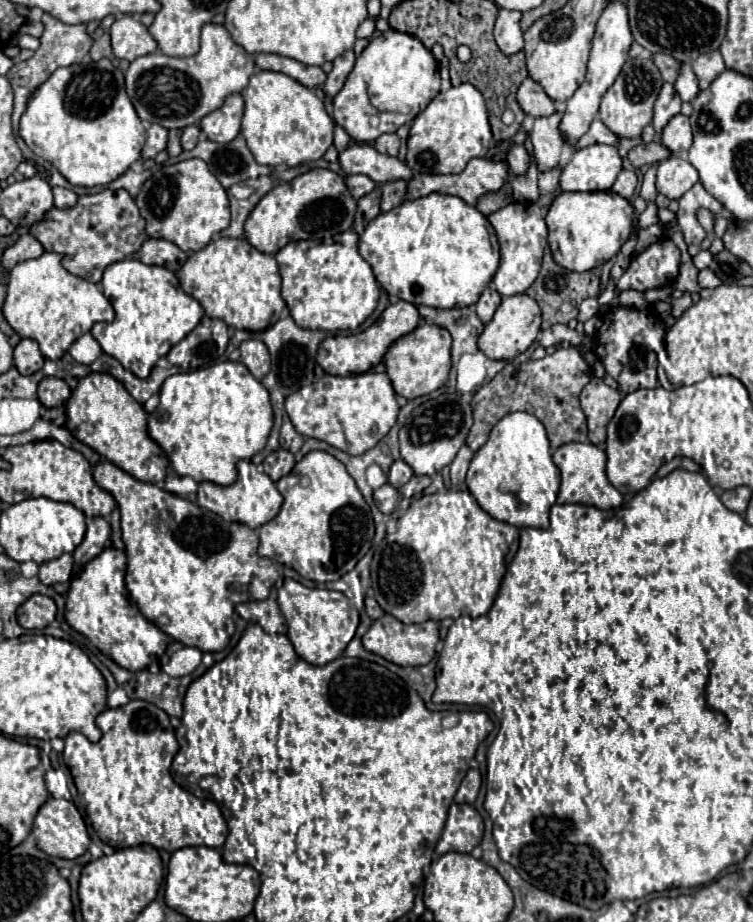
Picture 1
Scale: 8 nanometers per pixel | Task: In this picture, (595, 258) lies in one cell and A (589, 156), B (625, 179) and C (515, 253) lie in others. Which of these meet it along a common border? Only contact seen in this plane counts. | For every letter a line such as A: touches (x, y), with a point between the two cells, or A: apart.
A: touches (586, 191)
B: touches (620, 194)
C: touches (546, 227)

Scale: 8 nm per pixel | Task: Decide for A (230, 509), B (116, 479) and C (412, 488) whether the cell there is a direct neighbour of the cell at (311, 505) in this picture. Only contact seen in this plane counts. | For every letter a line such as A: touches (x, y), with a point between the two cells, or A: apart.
A: touches (278, 510)
B: touches (260, 554)
C: apart

